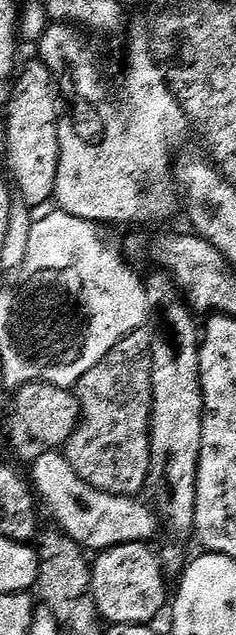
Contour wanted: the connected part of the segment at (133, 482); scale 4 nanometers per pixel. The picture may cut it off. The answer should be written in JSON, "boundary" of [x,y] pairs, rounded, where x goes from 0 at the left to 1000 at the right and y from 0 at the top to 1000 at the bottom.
{"boundary":[[[627,513],[572,518],[326,602],[343,665],[318,698],[271,706],[275,724],[369,764],[475,780],[593,781],[631,751],[631,660],[648,654],[648,523]]]}

